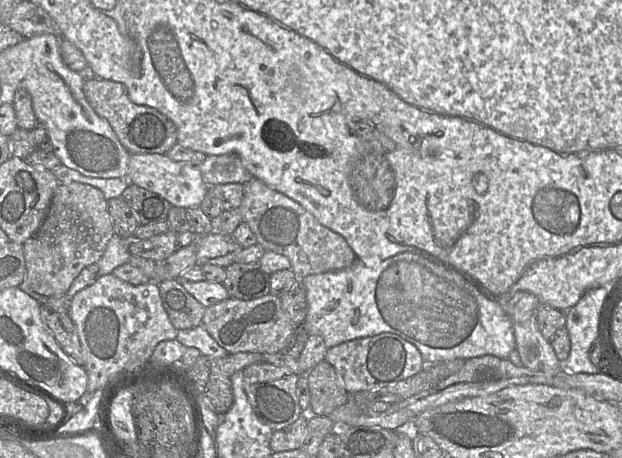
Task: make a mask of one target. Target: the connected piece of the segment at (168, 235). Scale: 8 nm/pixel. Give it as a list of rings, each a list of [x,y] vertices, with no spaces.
[[[170,230],[144,240],[135,239],[133,234],[133,238],[130,240],[129,252],[133,256],[157,262],[168,258],[177,248],[178,234]]]

